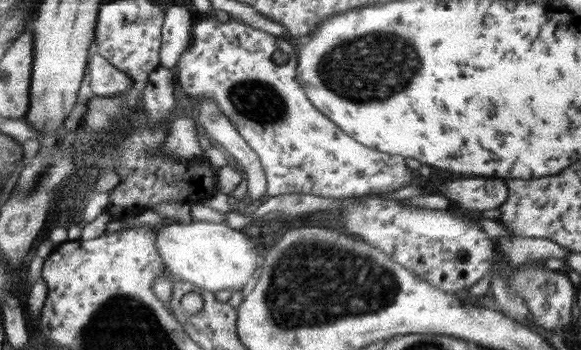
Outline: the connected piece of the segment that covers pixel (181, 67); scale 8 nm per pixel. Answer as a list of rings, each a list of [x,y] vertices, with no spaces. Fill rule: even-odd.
[[[200,16],[191,29],[191,44],[182,52],[174,67],[176,80],[184,93],[197,100],[201,97],[213,99],[252,151],[258,155],[266,177],[268,197],[303,193],[332,199],[361,199],[387,195],[410,185],[413,173],[406,166],[405,158],[362,145],[346,135],[312,105],[300,87],[295,70],[298,63],[297,44],[298,39],[290,41],[288,38],[279,38],[238,20],[231,19],[224,23],[214,16]]]

